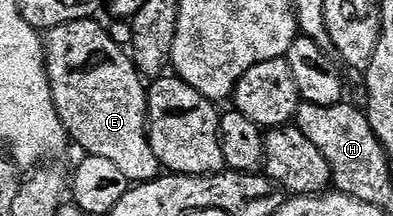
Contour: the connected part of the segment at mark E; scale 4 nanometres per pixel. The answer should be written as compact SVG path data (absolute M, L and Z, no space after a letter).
M95 18L79 19L78 21L70 21L66 25L58 25L47 32L46 38L43 40L44 46L44 66L48 69L48 84L50 85L50 93L54 97L54 105L58 109L58 117L62 121L62 125L66 129L69 140L73 144L76 143L81 147L81 152L93 155L94 157L106 157L106 161L114 161L114 165L118 165L118 169L122 169L129 184L135 185L138 183L149 183L161 174L162 168L158 157L154 157L152 146L148 144L148 92L146 90L145 80L142 78L139 71L136 70L136 65L132 61L132 56L127 50L124 51L108 36L108 31L102 24L96 23Z

